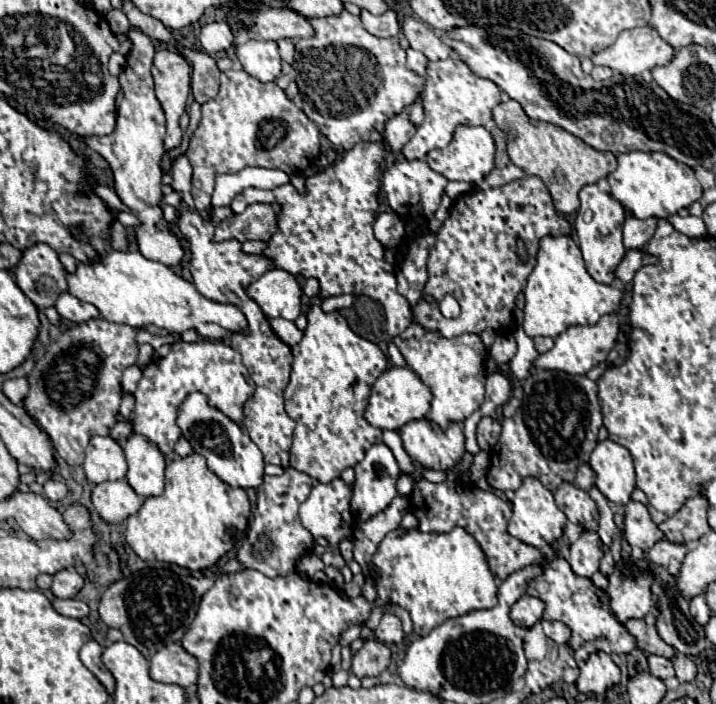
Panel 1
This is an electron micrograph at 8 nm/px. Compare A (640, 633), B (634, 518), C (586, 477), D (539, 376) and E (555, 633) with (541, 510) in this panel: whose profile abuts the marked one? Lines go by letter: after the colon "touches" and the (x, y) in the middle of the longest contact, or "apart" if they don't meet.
A: apart
B: apart
C: apart
D: touches (536, 478)
E: apart

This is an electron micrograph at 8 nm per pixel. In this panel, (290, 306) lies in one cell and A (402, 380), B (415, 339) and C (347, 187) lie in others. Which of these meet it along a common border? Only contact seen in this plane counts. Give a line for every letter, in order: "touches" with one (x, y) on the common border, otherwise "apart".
A: apart
B: apart
C: touches (289, 272)

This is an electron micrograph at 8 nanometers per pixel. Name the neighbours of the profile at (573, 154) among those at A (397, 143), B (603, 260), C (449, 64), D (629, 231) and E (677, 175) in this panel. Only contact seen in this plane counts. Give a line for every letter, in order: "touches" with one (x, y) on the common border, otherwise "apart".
A: apart
B: touches (578, 193)
C: touches (493, 108)
D: apart
E: touches (615, 168)

